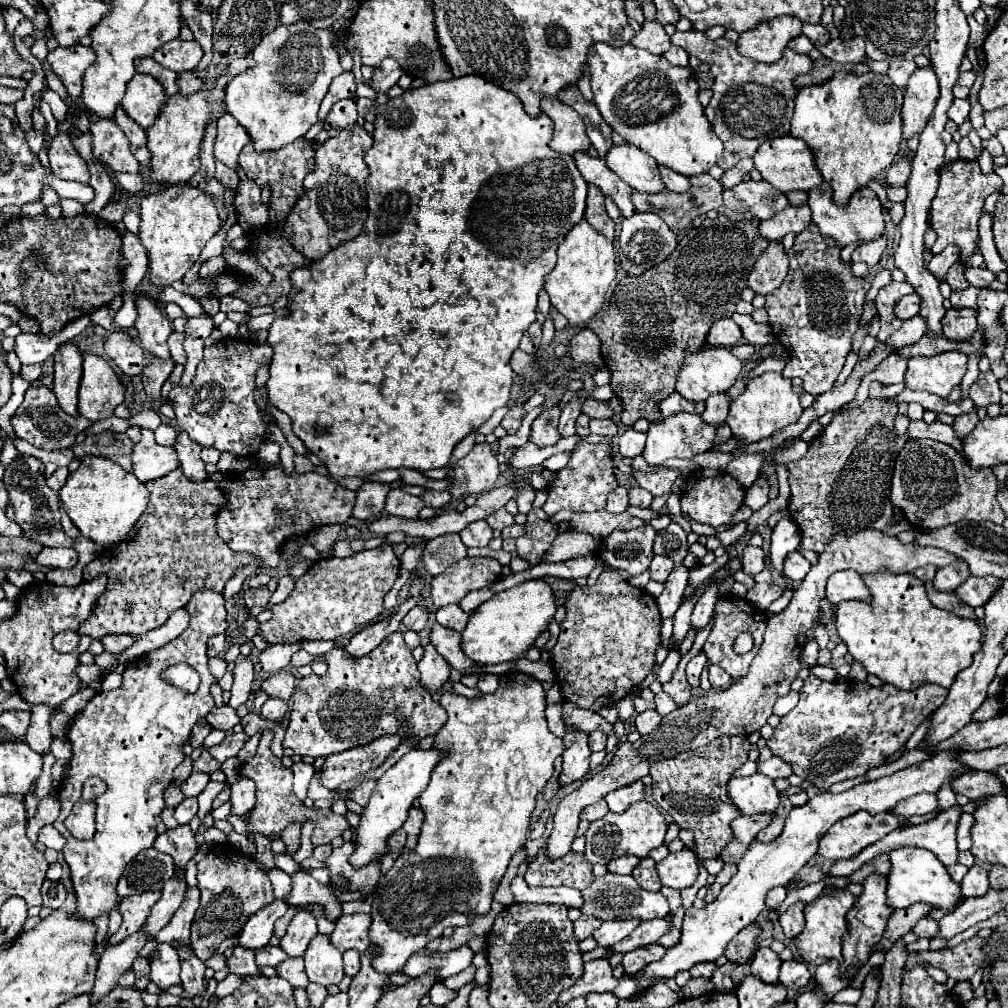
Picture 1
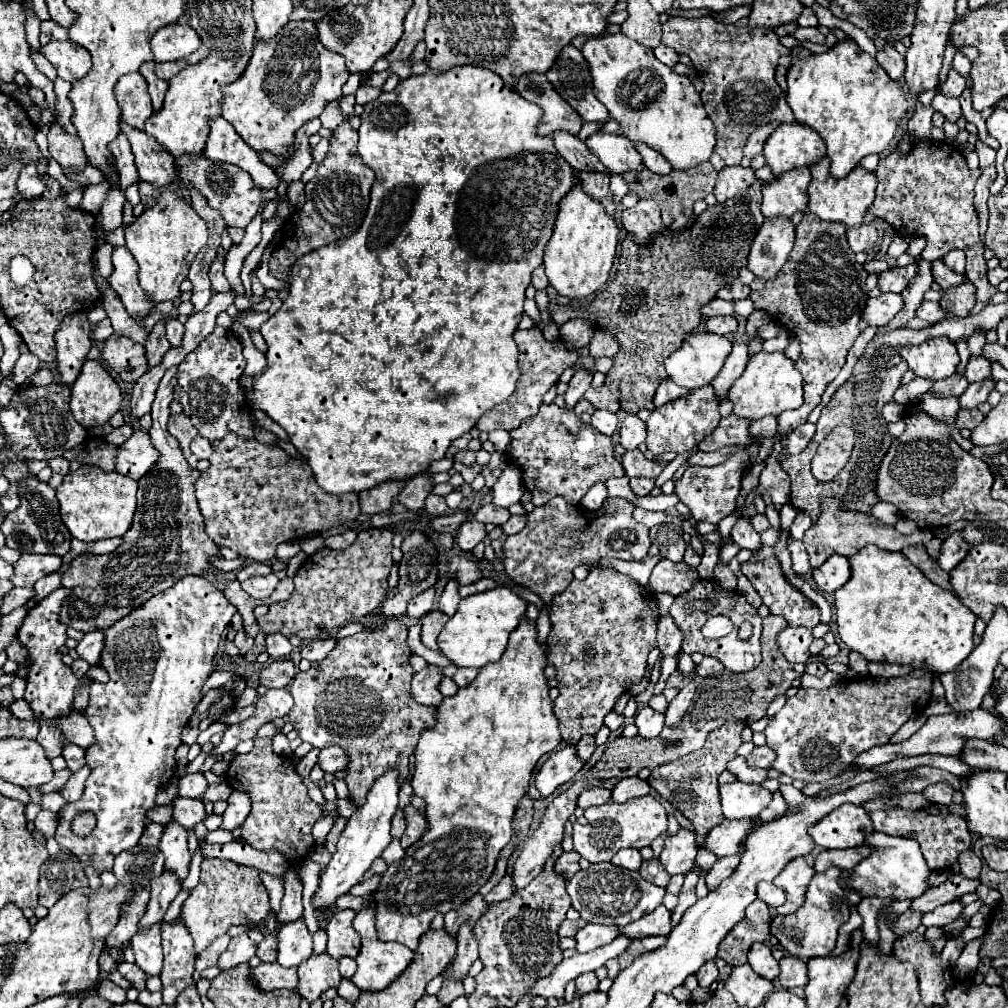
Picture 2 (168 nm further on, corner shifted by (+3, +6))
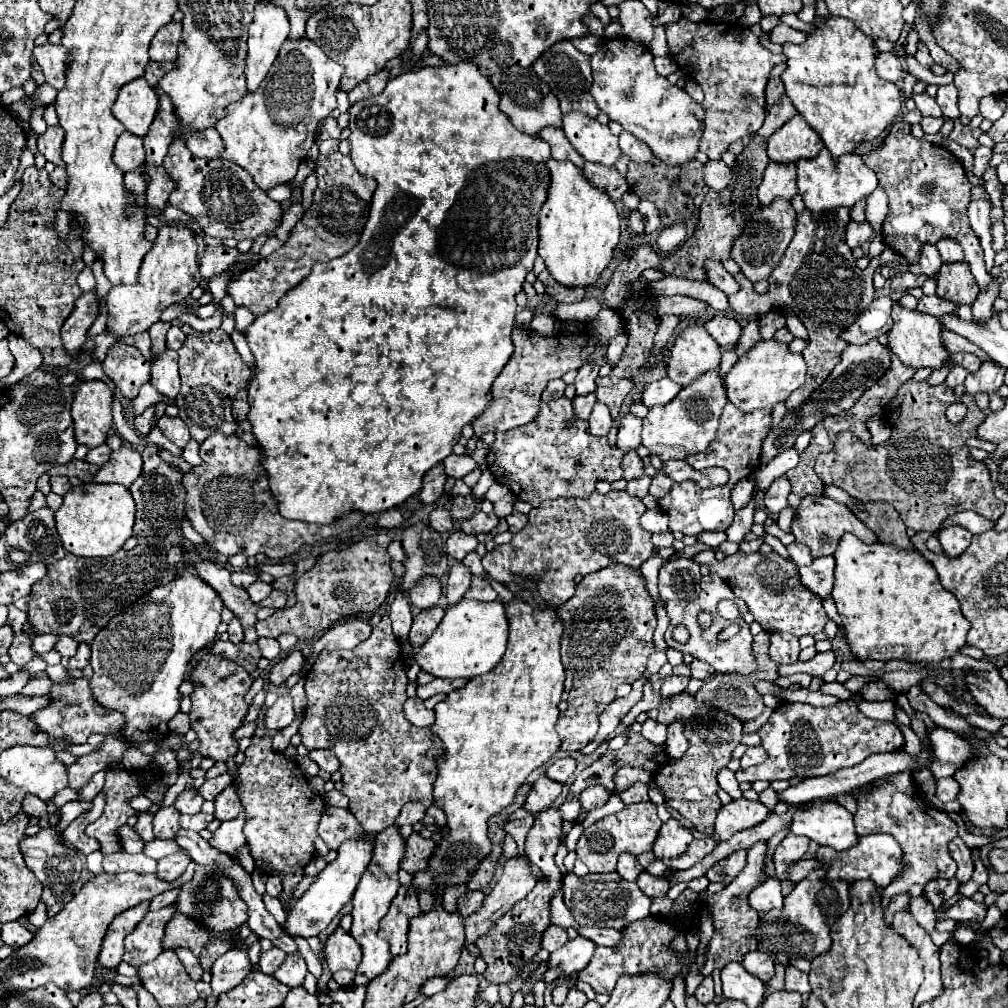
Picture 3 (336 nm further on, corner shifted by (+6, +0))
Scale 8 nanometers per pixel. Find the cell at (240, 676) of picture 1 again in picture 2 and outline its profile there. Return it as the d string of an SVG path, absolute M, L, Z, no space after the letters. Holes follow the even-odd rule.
M239 630L237 634L235 634L235 646L239 648L239 654L241 656L245 656L247 652L251 652L251 648L253 648L253 640L251 638L247 638L245 634L243 634L243 630Z

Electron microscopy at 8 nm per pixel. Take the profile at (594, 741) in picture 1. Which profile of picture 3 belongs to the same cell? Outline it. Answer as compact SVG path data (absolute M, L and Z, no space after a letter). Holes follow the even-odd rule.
M560 758L558 762L554 762L552 766L546 768L546 776L548 776L550 780L554 780L554 782L562 782L562 784L566 784L566 782L570 780L574 768L576 768L574 758Z

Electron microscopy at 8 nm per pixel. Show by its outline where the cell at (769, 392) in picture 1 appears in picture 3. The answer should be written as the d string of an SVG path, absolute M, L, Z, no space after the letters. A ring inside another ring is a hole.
M774 338L760 340L744 356L740 356L734 368L726 374L724 382L728 388L728 400L742 412L752 412L758 408L766 408L766 406L784 402L788 394L792 394L796 388L804 384L806 368L808 366L802 354L790 352L788 344L776 342Z

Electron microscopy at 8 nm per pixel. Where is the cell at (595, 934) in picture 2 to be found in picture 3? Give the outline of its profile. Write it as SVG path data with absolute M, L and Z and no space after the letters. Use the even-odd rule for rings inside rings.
M576 936L574 940L568 940L564 948L548 956L548 970L544 972L542 980L546 984L552 984L560 978L570 978L582 972L588 966L592 954L594 954L594 944L590 940L584 940L584 936Z

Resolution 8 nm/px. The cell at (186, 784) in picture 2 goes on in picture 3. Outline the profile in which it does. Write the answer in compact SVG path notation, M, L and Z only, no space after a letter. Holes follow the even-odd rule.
M186 788L174 802L180 814L198 814L202 804L204 804L204 798L194 788Z

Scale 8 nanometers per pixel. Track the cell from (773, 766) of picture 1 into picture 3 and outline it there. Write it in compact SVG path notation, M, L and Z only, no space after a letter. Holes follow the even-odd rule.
M748 746L740 764L742 768L748 768L748 766L756 766L756 764L762 764L766 760L766 752L762 746Z

